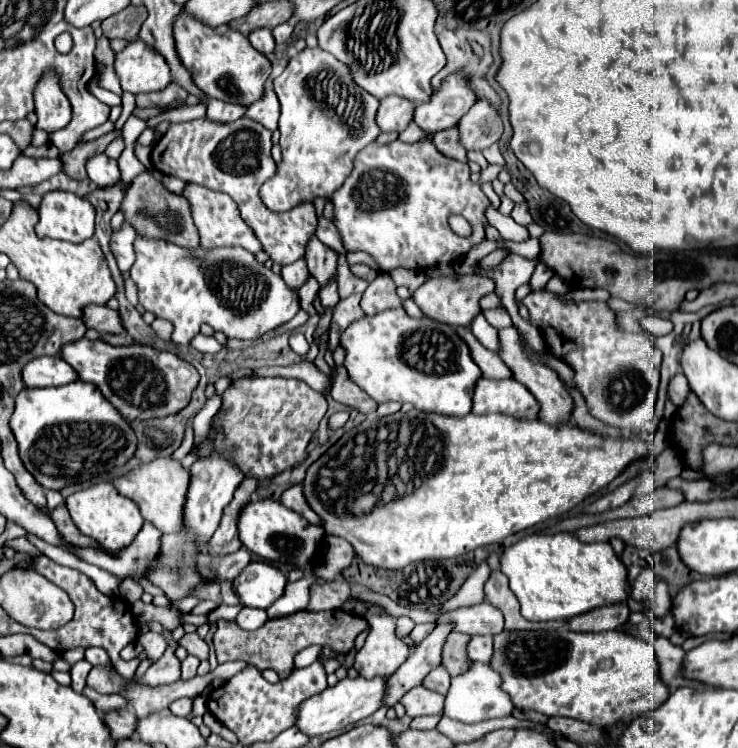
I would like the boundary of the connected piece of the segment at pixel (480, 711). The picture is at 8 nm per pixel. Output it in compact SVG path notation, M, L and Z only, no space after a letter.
M470 661L464 673L450 679L444 715L462 723L480 723L488 719L512 715L512 711L514 711L514 705L510 697L500 689L500 675L496 675L496 671L492 671L488 665L480 661Z

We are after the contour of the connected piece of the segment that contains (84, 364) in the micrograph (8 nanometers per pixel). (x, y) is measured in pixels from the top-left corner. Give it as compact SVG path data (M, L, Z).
M82 337L76 345L66 345L62 351L64 361L68 361L82 381L88 381L100 389L100 393L128 419L154 419L180 413L192 399L198 387L200 373L194 365L180 359L174 353L160 351L148 345L110 345L102 339L90 341Z

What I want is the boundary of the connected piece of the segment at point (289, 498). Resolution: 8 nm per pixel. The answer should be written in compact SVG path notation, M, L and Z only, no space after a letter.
M292 485L288 487L282 495L280 495L280 503L292 511L296 511L298 515L302 515L306 521L314 523L314 525L320 525L320 519L316 517L316 513L312 513L308 509L308 503L304 501L304 495L302 495L302 485Z

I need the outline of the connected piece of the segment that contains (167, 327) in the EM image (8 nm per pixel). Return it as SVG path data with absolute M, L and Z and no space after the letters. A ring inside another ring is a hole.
M154 319L152 329L154 329L154 333L156 333L160 339L170 339L170 335L172 335L172 331L174 331L174 325L172 325L170 321L166 321L166 319Z

